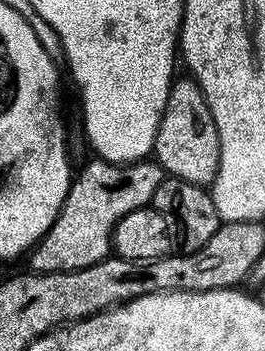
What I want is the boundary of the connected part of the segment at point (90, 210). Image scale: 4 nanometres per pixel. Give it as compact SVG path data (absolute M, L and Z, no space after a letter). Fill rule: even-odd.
M93 159L78 177L76 174L70 180L57 218L28 254L28 268L34 273L66 273L99 264L110 256L112 232L119 219L131 211L146 208L166 176L153 159L130 161L127 165Z

